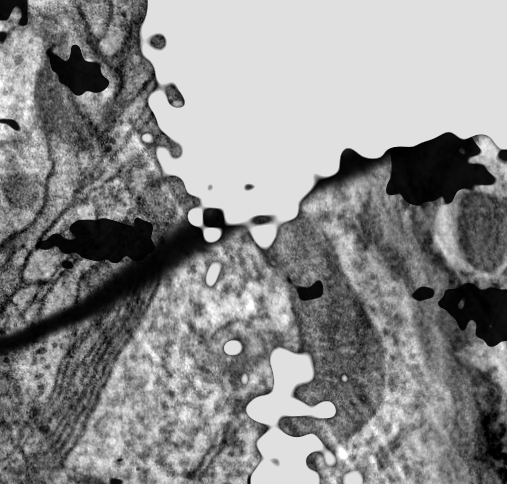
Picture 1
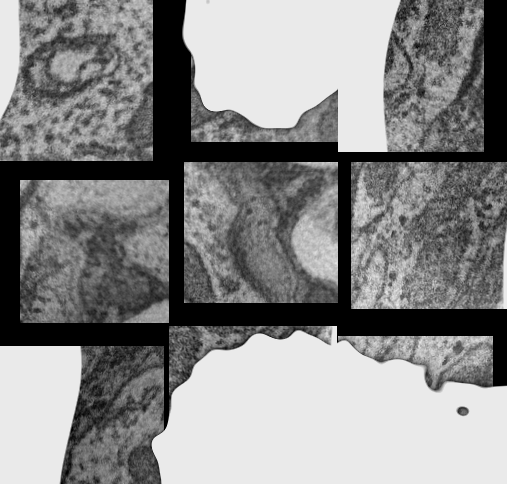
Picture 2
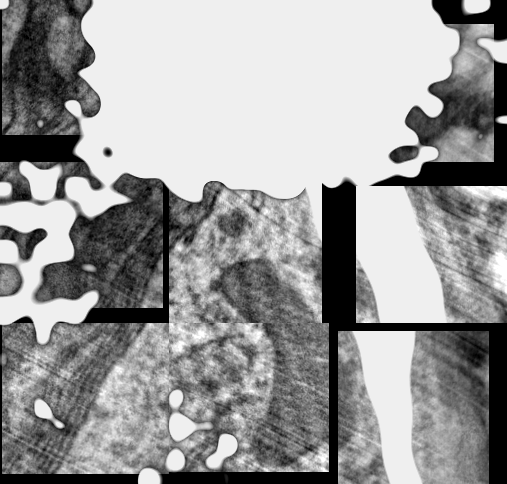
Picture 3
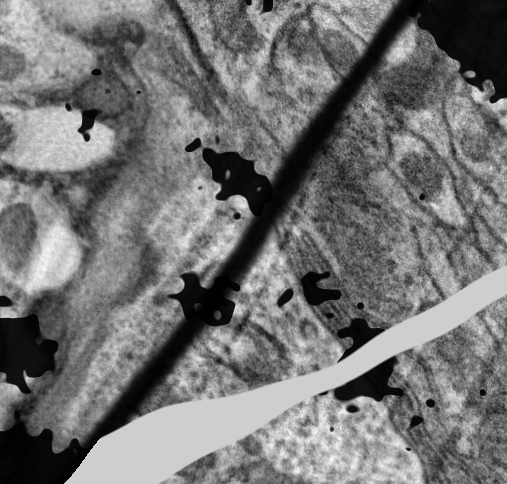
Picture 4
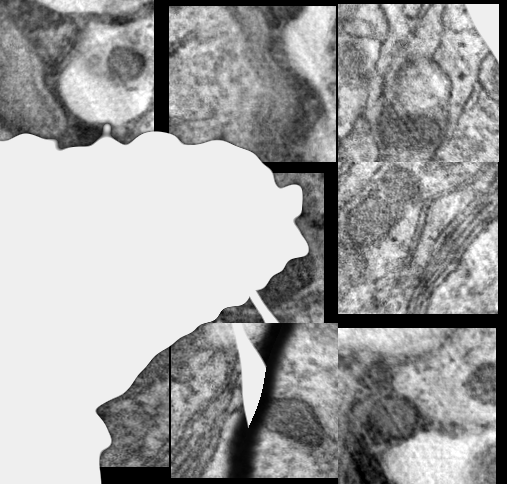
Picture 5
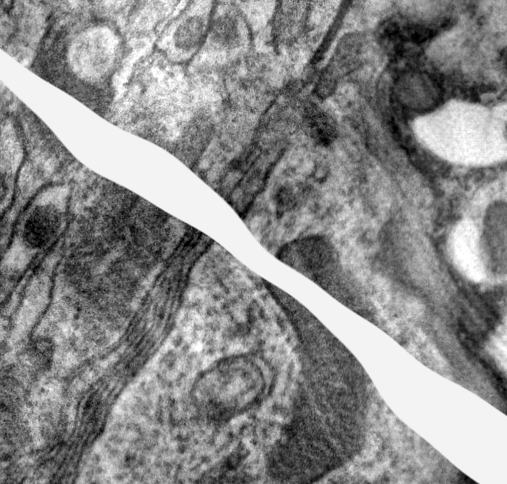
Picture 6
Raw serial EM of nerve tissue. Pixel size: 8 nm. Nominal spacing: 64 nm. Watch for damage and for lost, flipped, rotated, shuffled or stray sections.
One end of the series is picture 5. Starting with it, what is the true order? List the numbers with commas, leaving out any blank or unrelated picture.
5, 2, 4, 6, 3, 1

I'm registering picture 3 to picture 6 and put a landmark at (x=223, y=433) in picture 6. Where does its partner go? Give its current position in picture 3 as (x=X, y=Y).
(x=209, y=410)

